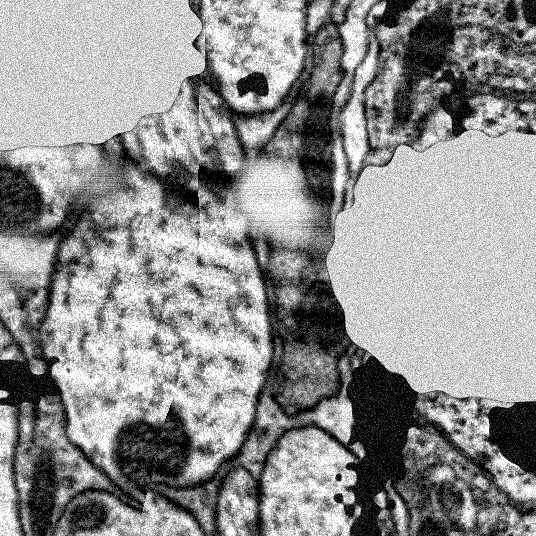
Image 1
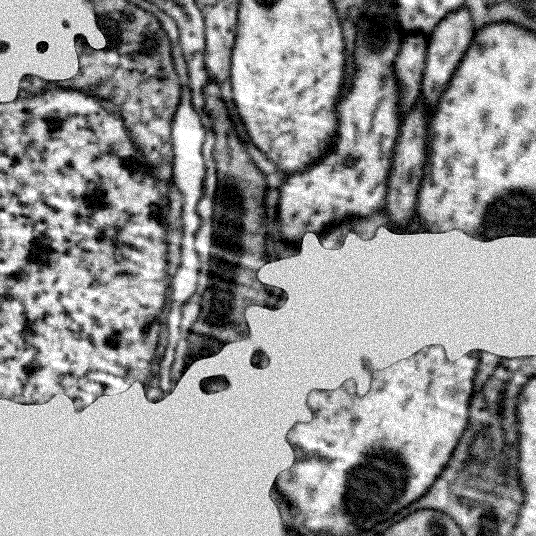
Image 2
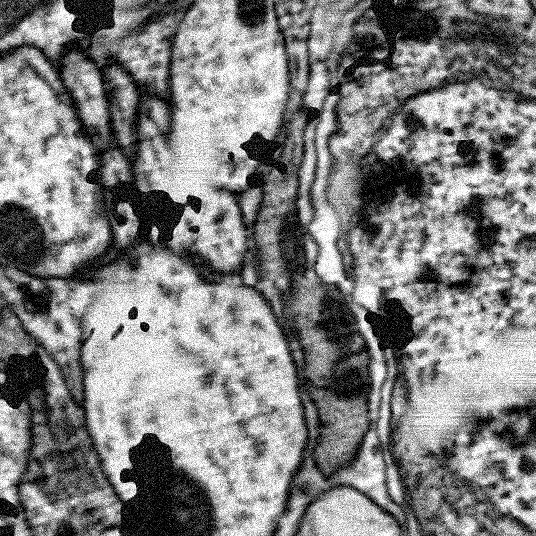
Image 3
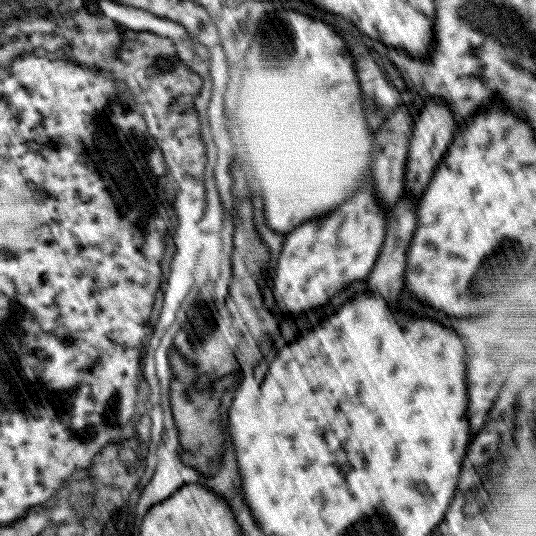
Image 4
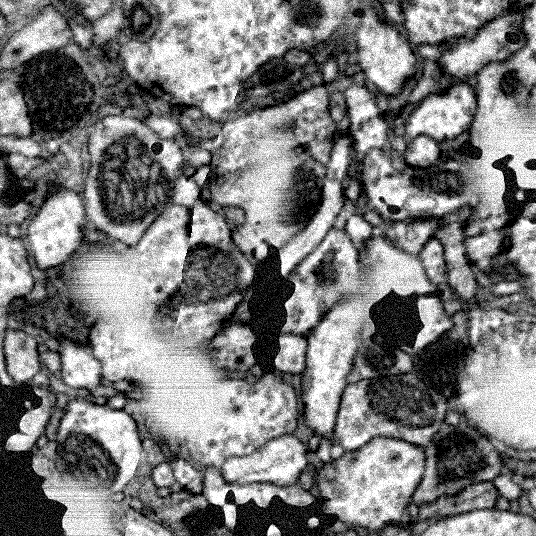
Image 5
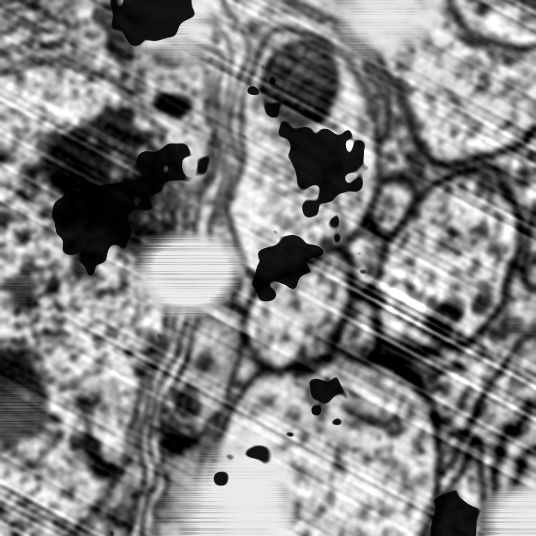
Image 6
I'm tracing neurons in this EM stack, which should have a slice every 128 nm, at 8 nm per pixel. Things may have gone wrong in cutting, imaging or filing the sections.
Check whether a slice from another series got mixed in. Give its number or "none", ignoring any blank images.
5

